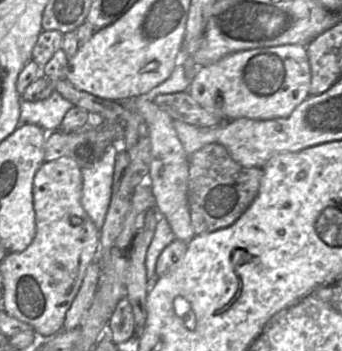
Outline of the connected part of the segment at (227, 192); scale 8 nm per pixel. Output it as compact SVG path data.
M218 143L208 144L189 156L188 200L195 235L232 225L256 198L263 169L238 164Z

